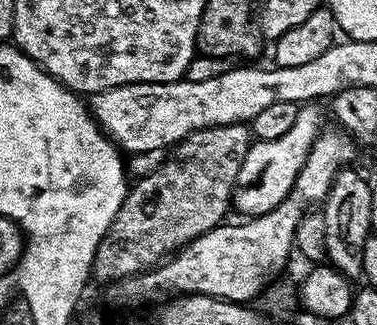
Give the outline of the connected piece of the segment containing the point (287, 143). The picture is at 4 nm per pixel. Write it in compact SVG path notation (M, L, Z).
M304 103L300 105L298 119L294 119L294 127L281 135L279 139L269 141L253 140L248 146L246 155L240 160L240 170L236 176L236 188L232 191L231 208L240 213L248 213L252 217L261 217L276 209L292 192L292 184L302 171L302 163L310 147L316 142L316 134L321 128L319 104Z

